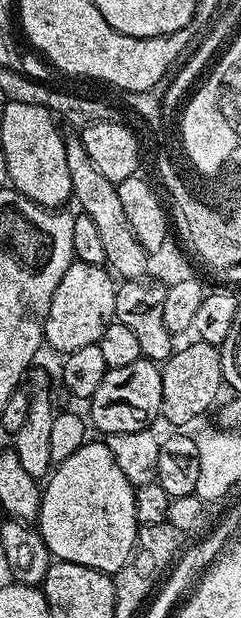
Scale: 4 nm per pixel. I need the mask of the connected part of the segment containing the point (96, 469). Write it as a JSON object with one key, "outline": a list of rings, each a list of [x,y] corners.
{"outline":[[[85,441],[84,446],[74,452],[74,456],[59,462],[49,473],[40,496],[38,531],[53,559],[82,564],[86,568],[114,576],[122,568],[122,564],[126,564],[132,549],[136,547],[136,491],[130,480],[122,476],[122,468],[118,468],[118,460],[114,460],[107,441],[92,441]]]}

